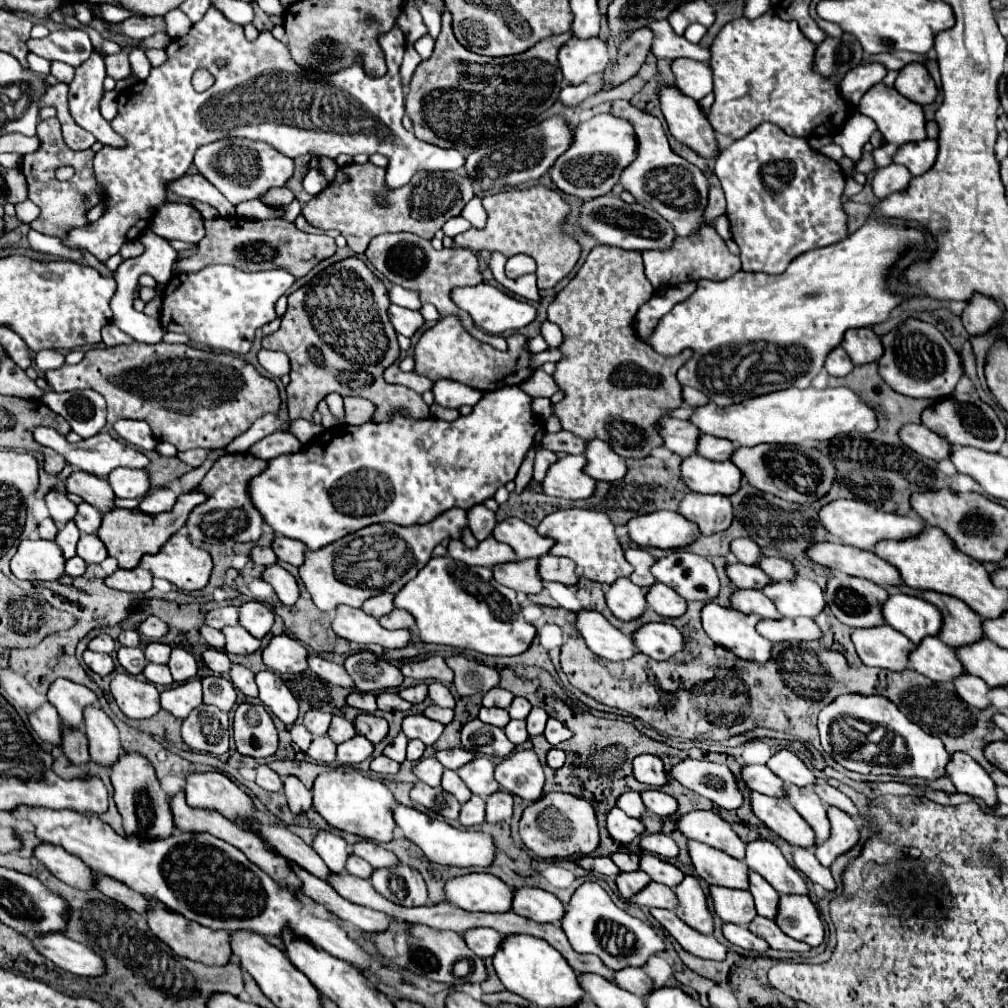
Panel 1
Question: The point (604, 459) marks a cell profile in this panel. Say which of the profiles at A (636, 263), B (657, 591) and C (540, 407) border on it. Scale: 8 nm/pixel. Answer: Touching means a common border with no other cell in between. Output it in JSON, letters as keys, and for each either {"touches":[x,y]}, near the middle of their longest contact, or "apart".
{"A":{"touches":[609,446]},"B":"apart","C":"apart"}

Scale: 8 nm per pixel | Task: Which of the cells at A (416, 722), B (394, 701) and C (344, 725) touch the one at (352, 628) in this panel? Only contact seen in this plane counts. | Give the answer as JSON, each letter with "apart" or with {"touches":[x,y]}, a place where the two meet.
{"A":"apart","B":"apart","C":"apart"}

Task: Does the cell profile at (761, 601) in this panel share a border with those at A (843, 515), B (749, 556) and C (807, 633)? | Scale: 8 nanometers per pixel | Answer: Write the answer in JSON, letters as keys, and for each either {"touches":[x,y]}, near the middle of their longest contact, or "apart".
{"A":"apart","B":"apart","C":{"touches":[771,618]}}

